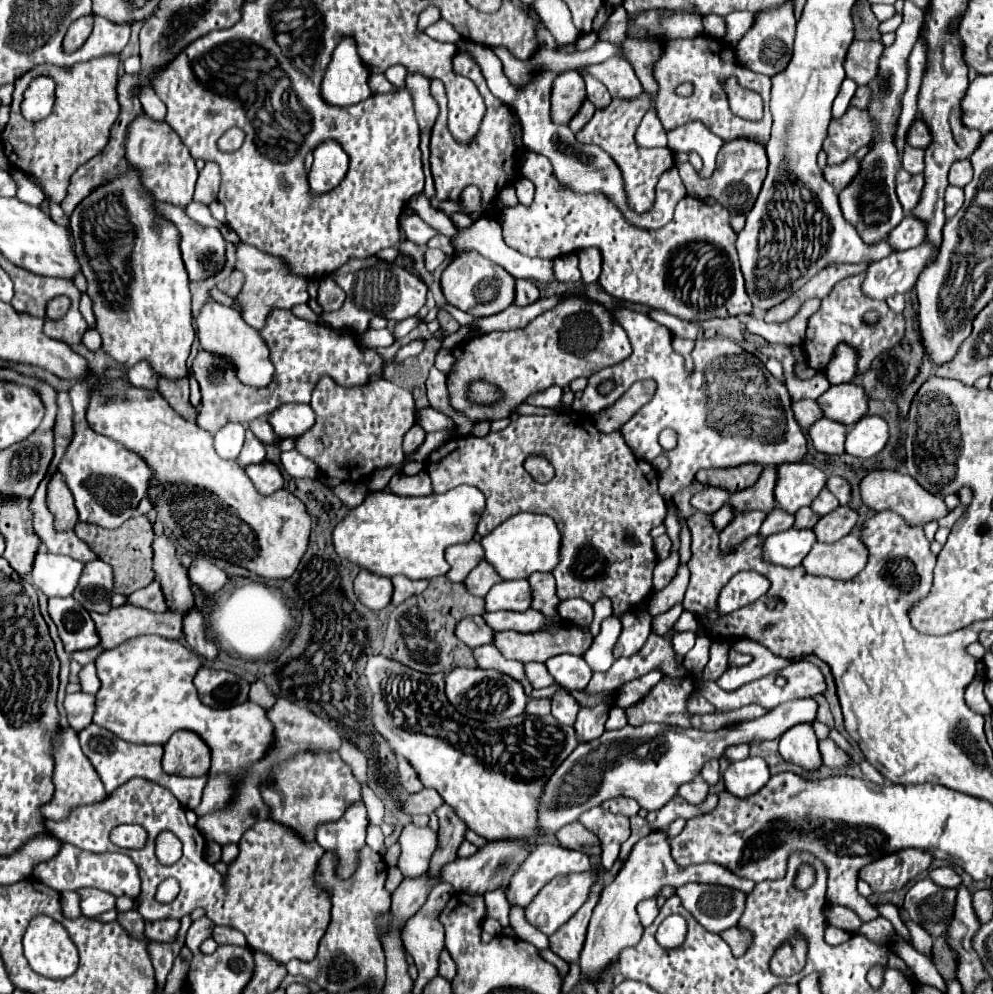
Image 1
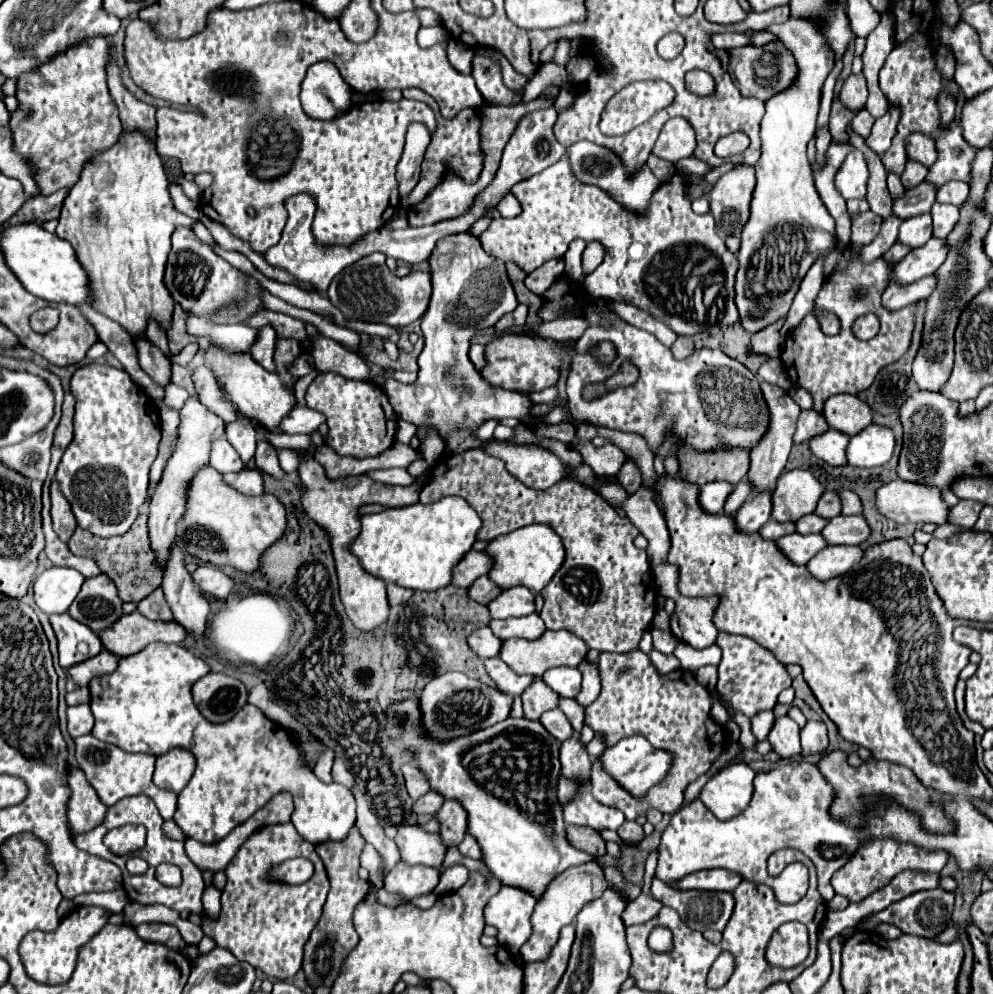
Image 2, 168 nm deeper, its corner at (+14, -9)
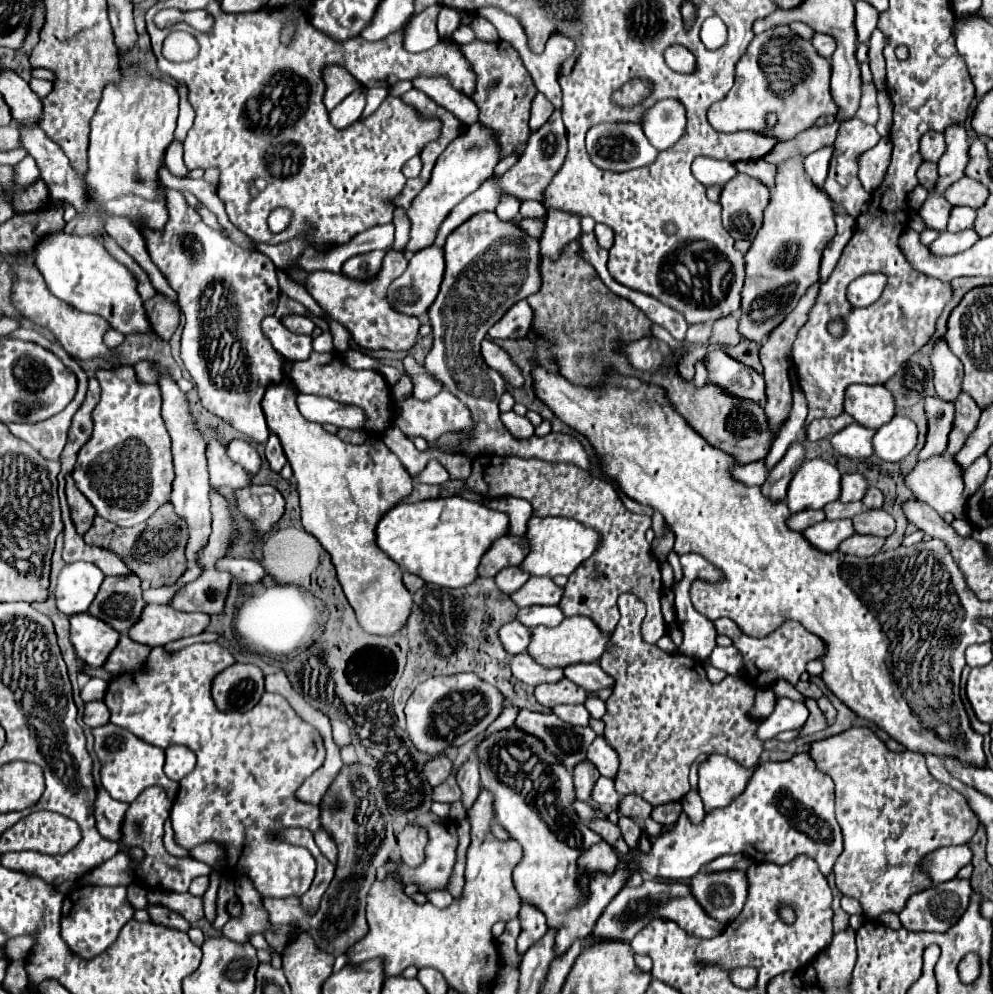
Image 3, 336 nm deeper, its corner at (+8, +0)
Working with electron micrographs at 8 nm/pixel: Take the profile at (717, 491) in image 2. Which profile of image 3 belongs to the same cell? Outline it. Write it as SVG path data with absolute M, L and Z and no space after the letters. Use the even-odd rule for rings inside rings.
M756 461L756 463L748 463L748 465L736 465L730 473L736 481L740 481L744 485L762 485L768 471L764 467L764 461Z

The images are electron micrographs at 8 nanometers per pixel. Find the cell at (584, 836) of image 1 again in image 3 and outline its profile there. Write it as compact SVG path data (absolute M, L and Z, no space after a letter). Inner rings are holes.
M596 819L596 821L590 821L588 827L598 833L608 845L612 845L620 855L626 855L628 853L628 845L622 841L622 833L618 829L618 825L612 825L610 821L602 821L602 819Z

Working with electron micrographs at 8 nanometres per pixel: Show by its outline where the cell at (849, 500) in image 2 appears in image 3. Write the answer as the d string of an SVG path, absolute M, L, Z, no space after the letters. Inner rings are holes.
M870 487L870 489L866 491L864 499L862 499L862 505L864 505L866 509L878 509L878 507L882 507L882 503L884 503L884 495L882 495L876 487Z

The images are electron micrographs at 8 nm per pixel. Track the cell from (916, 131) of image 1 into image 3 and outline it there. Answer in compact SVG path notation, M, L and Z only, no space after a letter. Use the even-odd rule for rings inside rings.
M930 131L930 133L922 135L922 139L920 139L920 155L926 161L938 163L938 159L944 155L944 151L946 151L946 143L944 143L944 135L942 133Z

